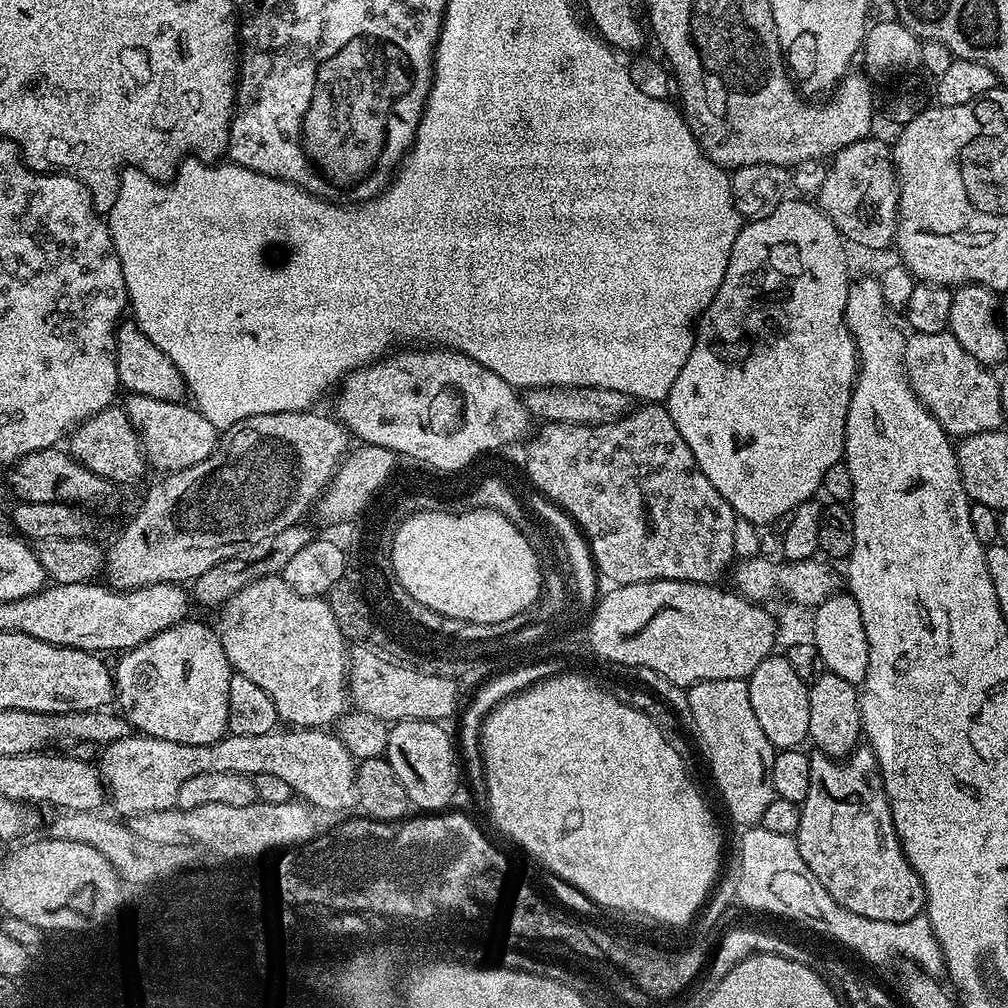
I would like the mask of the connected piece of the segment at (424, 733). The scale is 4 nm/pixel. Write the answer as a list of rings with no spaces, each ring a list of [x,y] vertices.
[[[398,720],[388,729],[386,759],[405,787],[410,804],[428,814],[447,809],[456,796],[456,787],[462,784],[458,748],[444,727],[434,720]]]

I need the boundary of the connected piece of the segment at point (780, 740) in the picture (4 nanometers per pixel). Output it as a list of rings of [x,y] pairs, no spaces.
[[[773,654],[758,662],[756,669],[749,674],[747,682],[750,706],[773,748],[800,748],[808,740],[810,726],[808,685],[802,678],[798,678],[798,674],[794,674],[794,666],[790,666],[787,655]]]

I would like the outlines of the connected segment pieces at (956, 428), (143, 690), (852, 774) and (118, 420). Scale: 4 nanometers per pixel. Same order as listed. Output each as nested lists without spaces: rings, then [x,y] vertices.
[[[949,331],[938,334],[912,332],[904,341],[904,373],[908,375],[914,394],[922,402],[922,406],[926,406],[929,414],[944,427],[944,431],[953,438],[995,432],[1003,425],[1000,423],[1005,423],[1000,382],[997,373],[992,372],[995,371],[991,367],[980,364],[978,358],[966,354],[966,350],[962,350],[962,342],[958,342],[958,338],[954,338]]]
[[[189,618],[182,621],[181,624],[170,626],[166,630],[162,630],[162,634],[158,634],[154,638],[150,638],[146,642],[142,642],[136,648],[129,648],[119,657],[120,660],[114,664],[114,696],[118,701],[120,700],[119,711],[122,713],[125,721],[129,725],[132,724],[137,733],[153,736],[154,738],[162,738],[170,742],[178,742],[179,744],[212,744],[216,740],[224,739],[228,732],[228,699],[230,698],[230,678],[233,674],[233,667],[228,663],[226,658],[226,650],[222,650],[222,642],[220,641],[217,629],[212,628],[208,624],[203,624],[200,620]]]
[[[867,746],[857,747],[855,752],[852,752],[843,760],[833,760],[831,756],[823,754],[816,754],[816,756],[811,757],[810,790],[806,793],[803,804],[800,805],[800,825],[794,839],[798,850],[802,854],[802,862],[810,870],[810,874],[814,874],[814,878],[818,878],[818,882],[822,882],[822,886],[828,891],[830,898],[834,898],[834,902],[838,902],[846,910],[850,910],[854,914],[862,914],[862,918],[870,918],[878,922],[894,922],[895,924],[906,922],[925,911],[924,887],[920,881],[920,875],[914,870],[914,866],[910,866],[904,848],[900,844],[900,839],[896,837],[896,827],[890,810],[890,802],[888,796],[884,793],[884,779],[880,777],[880,767],[871,748]]]
[[[119,406],[103,408],[101,412],[86,418],[77,428],[73,428],[66,437],[66,451],[79,464],[86,466],[86,470],[98,474],[103,480],[111,480],[117,486],[132,484],[135,480],[142,479],[144,468],[146,469],[140,435],[130,422],[127,411]]]

